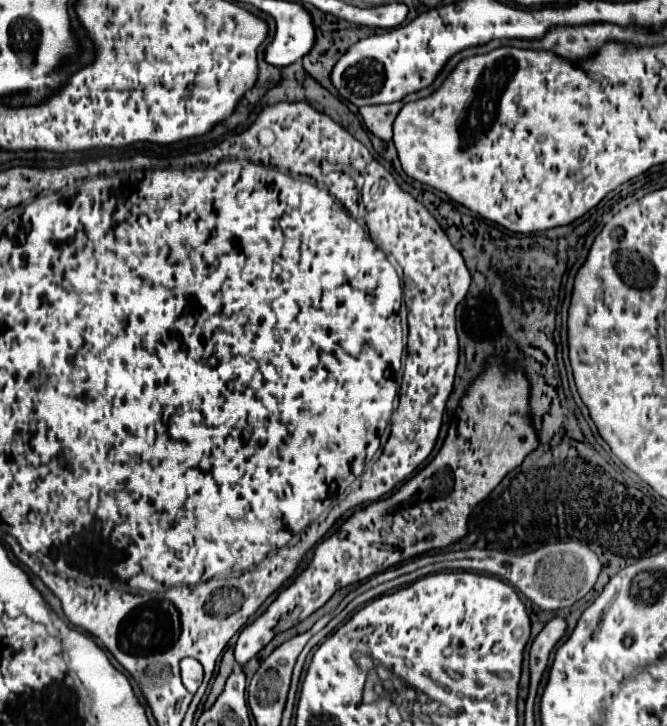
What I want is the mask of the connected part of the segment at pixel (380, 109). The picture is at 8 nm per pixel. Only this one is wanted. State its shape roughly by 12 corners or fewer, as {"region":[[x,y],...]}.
{"region":[[402,104],[362,106],[364,126],[384,142],[392,140],[392,122]]}

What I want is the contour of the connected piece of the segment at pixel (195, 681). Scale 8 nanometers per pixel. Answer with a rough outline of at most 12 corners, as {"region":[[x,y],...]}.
{"region":[[194,658],[180,662],[182,684],[196,694],[204,678],[200,662]]}

